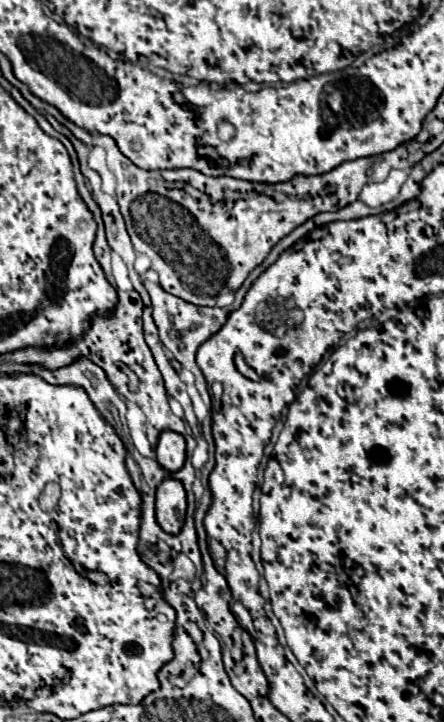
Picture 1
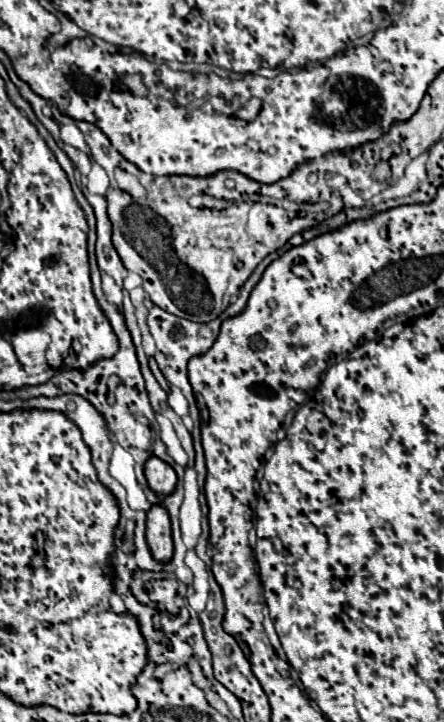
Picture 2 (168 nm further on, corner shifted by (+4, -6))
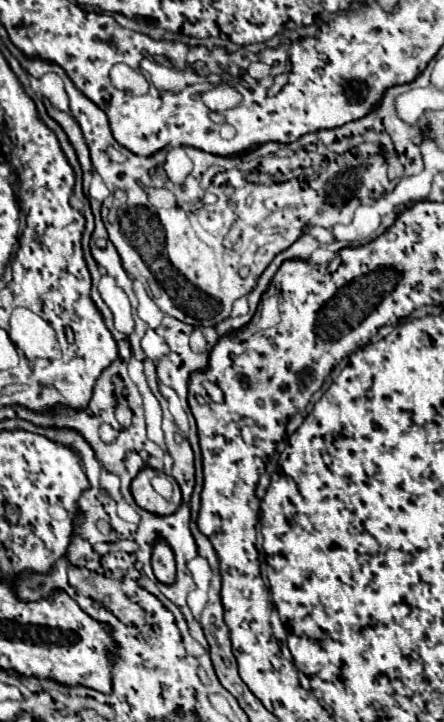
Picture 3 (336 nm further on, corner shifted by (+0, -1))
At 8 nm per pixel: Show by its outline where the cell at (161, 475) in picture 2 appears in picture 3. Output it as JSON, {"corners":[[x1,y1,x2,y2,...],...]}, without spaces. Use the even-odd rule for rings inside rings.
{"corners":[[144,468,140,470,140,474,132,480,130,484,130,492,134,496,134,502,138,508,150,512,150,514,172,514,180,502,182,502,182,496,180,496,180,488,176,484,176,480,172,480,174,484,174,498,170,502,166,502,160,494,154,492,154,488,150,486,150,480,156,476,158,472,152,470,152,468]]}

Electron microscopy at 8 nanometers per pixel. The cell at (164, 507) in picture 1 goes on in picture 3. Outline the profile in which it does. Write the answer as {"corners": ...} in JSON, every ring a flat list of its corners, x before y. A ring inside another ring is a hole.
{"corners":[[158,540,154,544,154,552,152,552,152,570,154,576,158,578,158,582,162,584,174,584,176,578,176,562,174,562,174,554,170,550,170,546,166,546,162,540]]}

